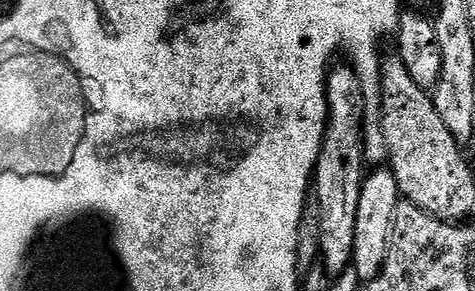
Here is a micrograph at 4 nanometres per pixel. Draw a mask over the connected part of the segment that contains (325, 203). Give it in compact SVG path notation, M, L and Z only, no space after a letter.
M351 66L345 68L333 67L328 73L328 129L324 131L324 141L320 157L314 169L314 200L320 207L320 256L323 267L348 268L354 254L354 230L358 226L358 198L362 194L366 167L364 168L364 136L360 133L360 123L364 120L364 100L366 94L360 88L360 79L356 76L356 69Z

